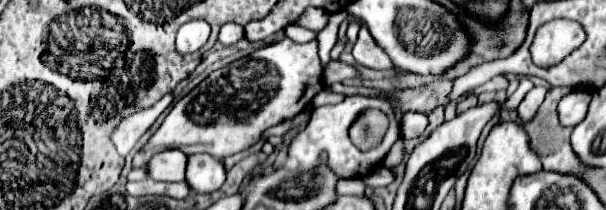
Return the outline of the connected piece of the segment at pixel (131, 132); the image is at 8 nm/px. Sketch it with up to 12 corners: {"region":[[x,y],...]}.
{"region":[[161,97],[153,107],[125,117],[113,133],[117,151],[127,157],[145,131],[173,103]]}

